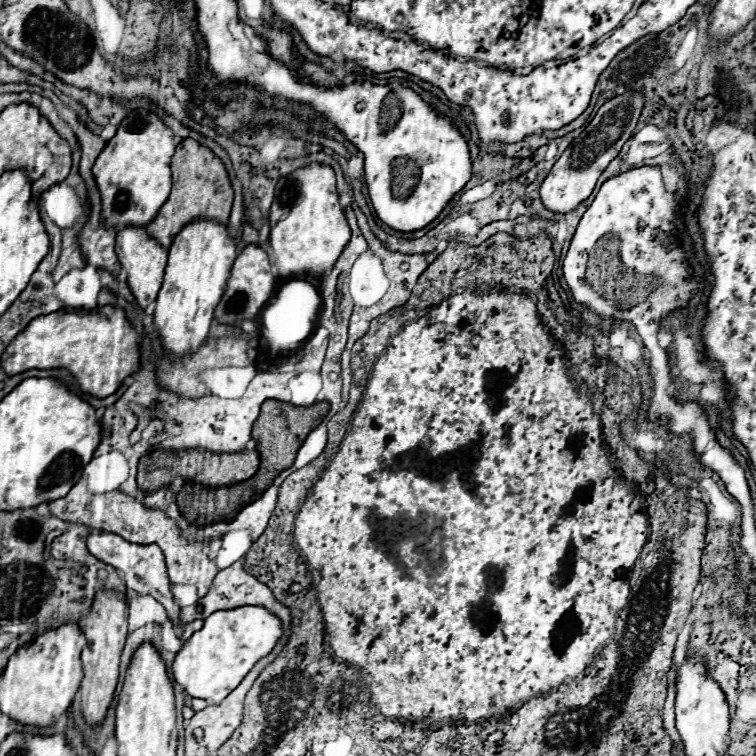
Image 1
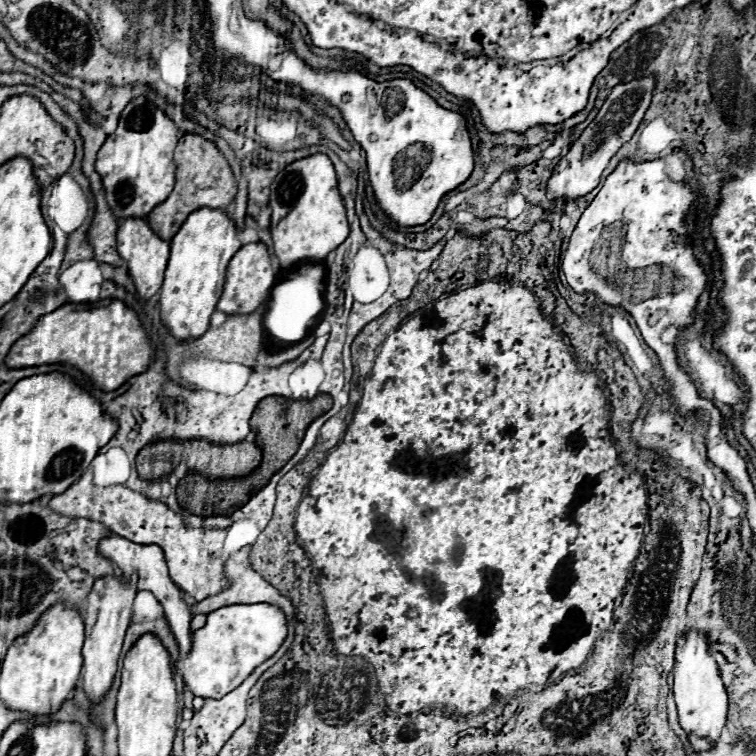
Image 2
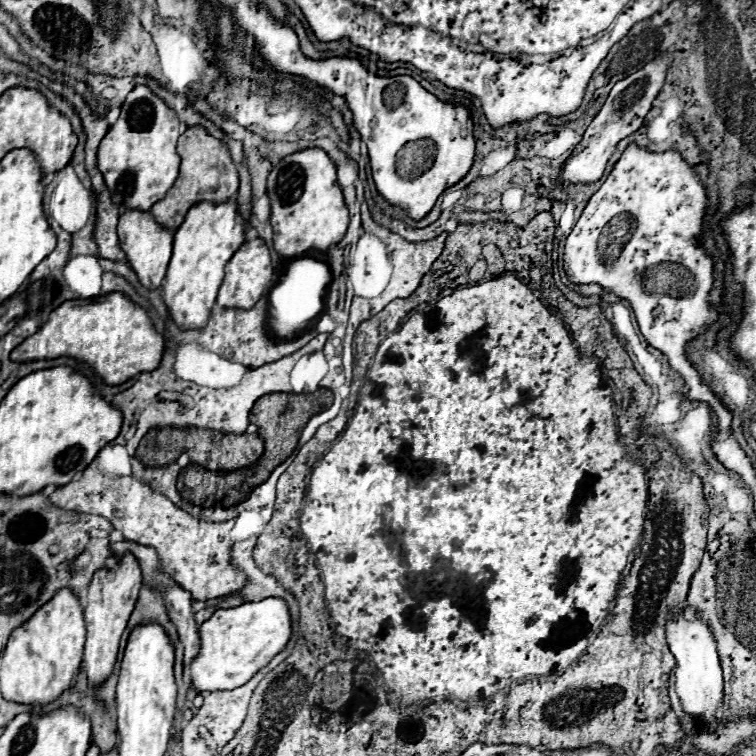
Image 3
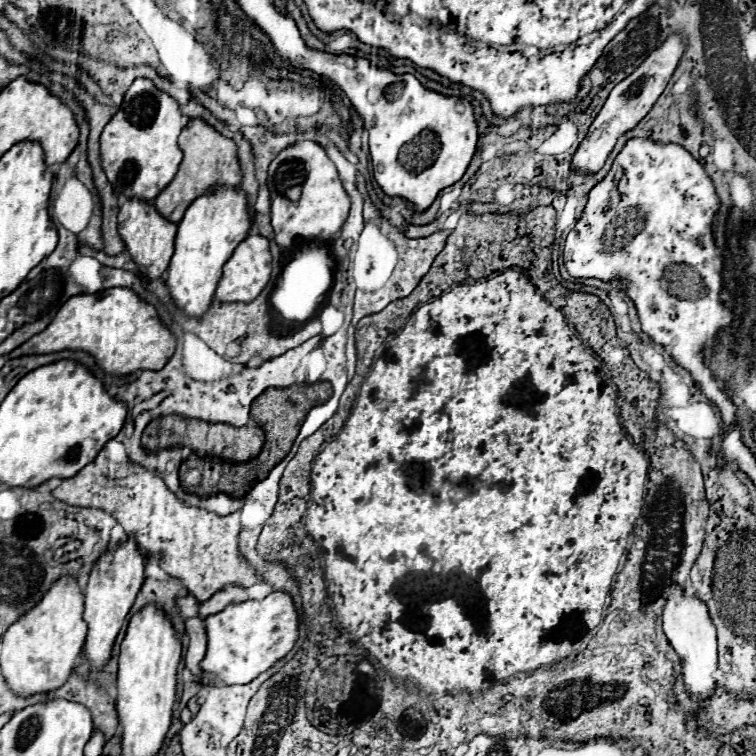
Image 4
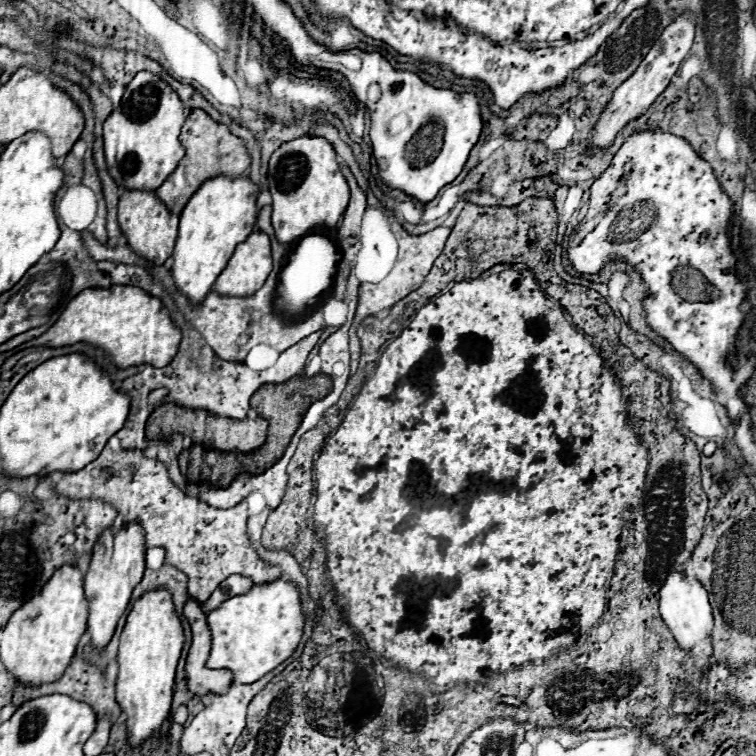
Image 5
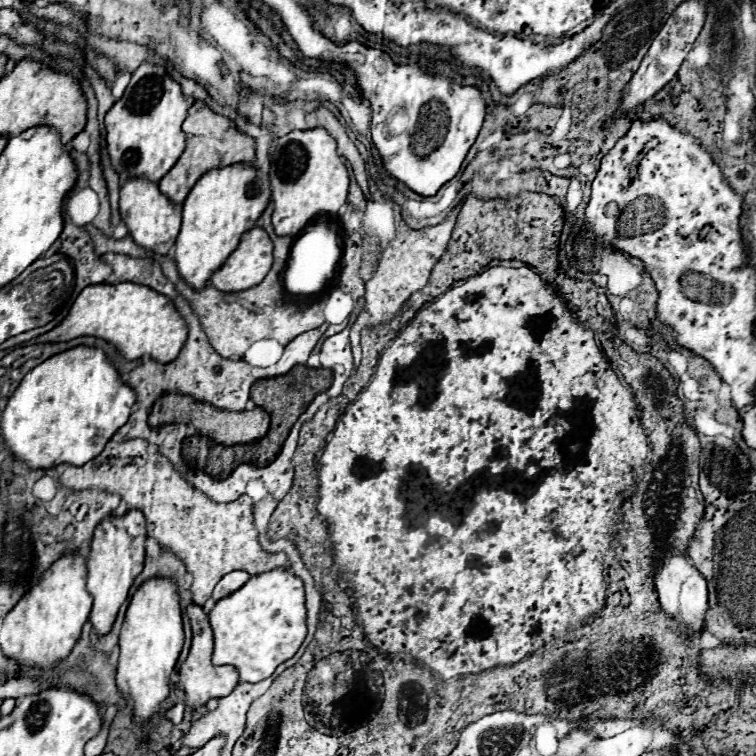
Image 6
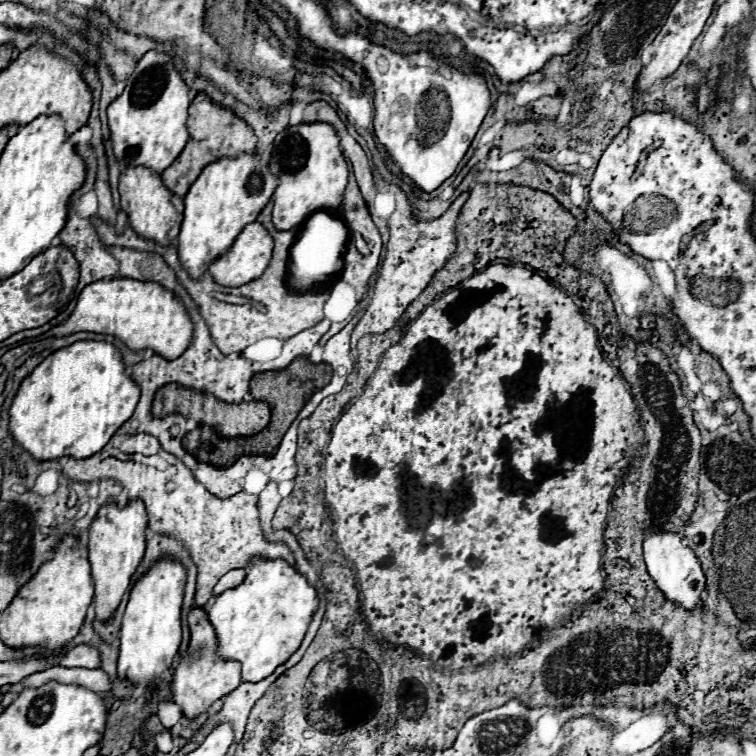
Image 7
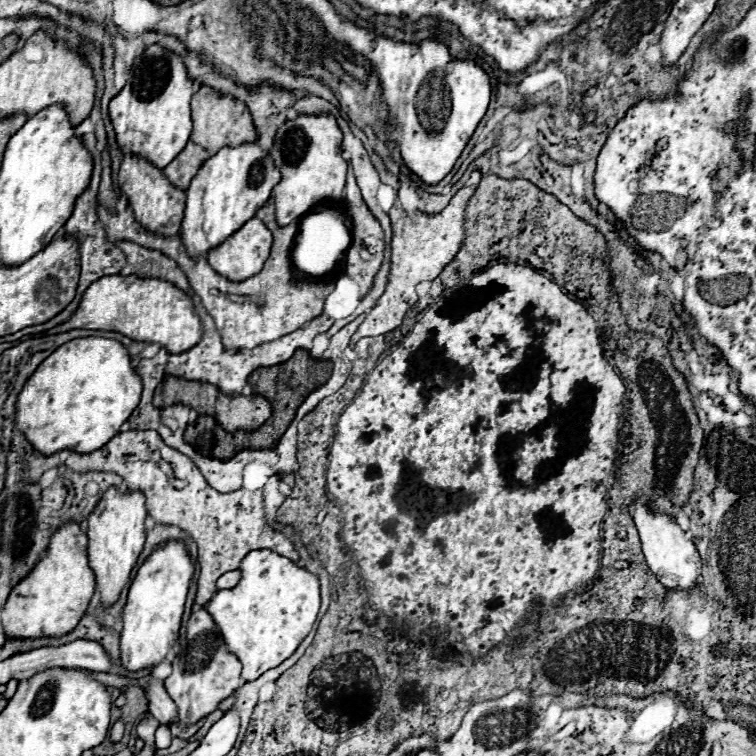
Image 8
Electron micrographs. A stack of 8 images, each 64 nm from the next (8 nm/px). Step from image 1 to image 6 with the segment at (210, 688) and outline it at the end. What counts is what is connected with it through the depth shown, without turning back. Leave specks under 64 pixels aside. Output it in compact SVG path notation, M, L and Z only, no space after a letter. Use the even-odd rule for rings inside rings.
M278 568L266 574L252 576L238 592L222 598L216 602L212 612L208 614L212 630L214 630L214 654L212 664L214 666L234 666L238 668L240 682L260 682L268 678L278 664L286 662L296 654L300 648L304 636L306 636L306 606L304 606L306 594L304 594L304 582L296 576L292 576L288 570Z

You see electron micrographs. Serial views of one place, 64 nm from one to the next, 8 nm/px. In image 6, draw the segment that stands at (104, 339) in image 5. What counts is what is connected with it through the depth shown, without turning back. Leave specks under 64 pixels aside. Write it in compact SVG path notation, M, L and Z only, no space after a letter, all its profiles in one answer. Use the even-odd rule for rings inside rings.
M94 284L84 288L68 310L66 318L50 332L38 336L38 342L68 342L80 336L94 336L112 344L124 360L150 356L158 364L176 360L188 330L170 300L152 288L140 284Z

